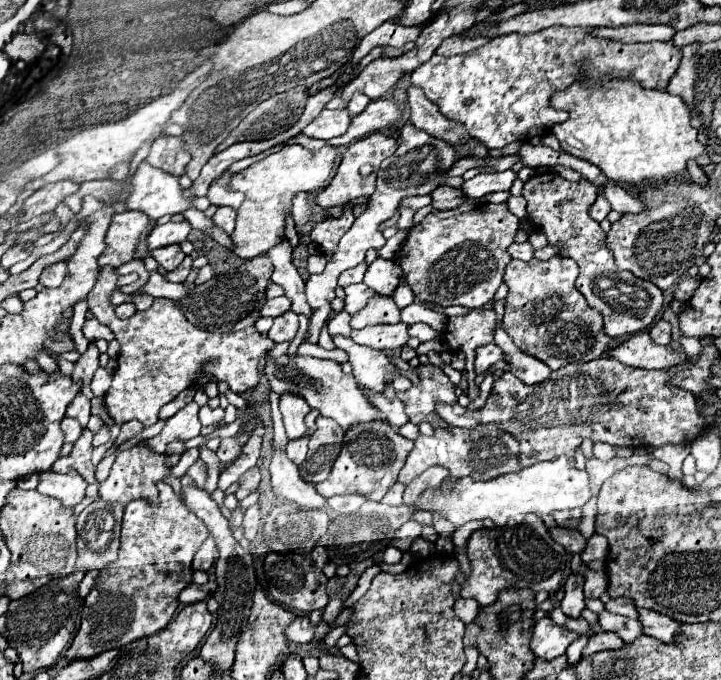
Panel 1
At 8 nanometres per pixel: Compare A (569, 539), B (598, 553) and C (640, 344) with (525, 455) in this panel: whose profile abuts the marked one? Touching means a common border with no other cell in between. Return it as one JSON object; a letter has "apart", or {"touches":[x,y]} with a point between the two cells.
{"A":"apart","B":"apart","C":{"touches":[641,367]}}

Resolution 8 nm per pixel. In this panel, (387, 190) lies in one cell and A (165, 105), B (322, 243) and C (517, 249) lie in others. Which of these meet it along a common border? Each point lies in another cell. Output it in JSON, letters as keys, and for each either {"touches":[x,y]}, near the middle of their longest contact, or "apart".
{"A":"apart","B":{"touches":[342,236]},"C":"apart"}

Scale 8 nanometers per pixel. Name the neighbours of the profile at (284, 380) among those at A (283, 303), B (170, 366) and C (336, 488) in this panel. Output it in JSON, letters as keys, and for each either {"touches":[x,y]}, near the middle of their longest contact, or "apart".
{"A":"apart","B":{"touches":[261,368]},"C":{"touches":[366,422]}}

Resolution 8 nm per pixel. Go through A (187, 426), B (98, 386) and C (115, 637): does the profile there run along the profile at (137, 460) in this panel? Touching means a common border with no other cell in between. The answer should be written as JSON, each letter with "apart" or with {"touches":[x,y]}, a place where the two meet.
{"A":{"touches":[157,451]},"B":"apart","C":{"touches":[145,499]}}

